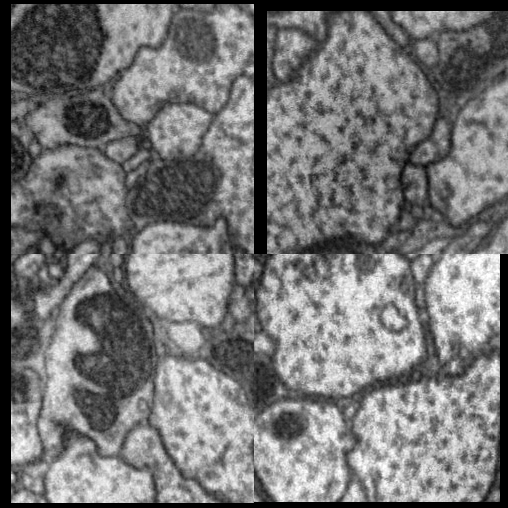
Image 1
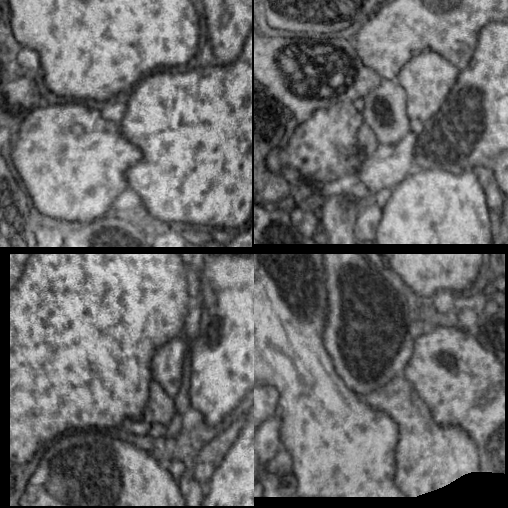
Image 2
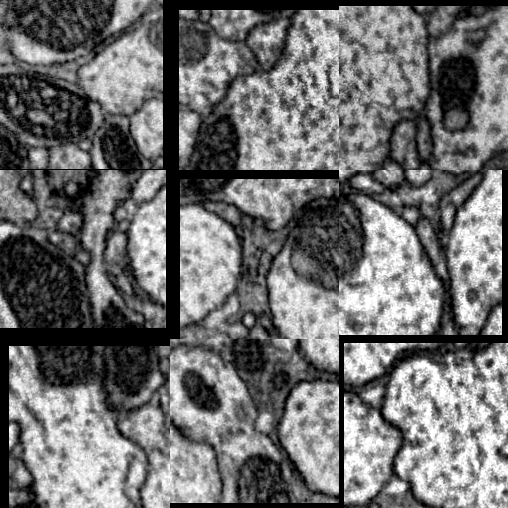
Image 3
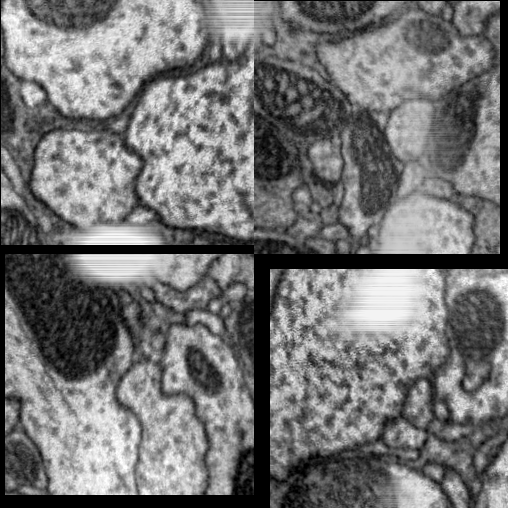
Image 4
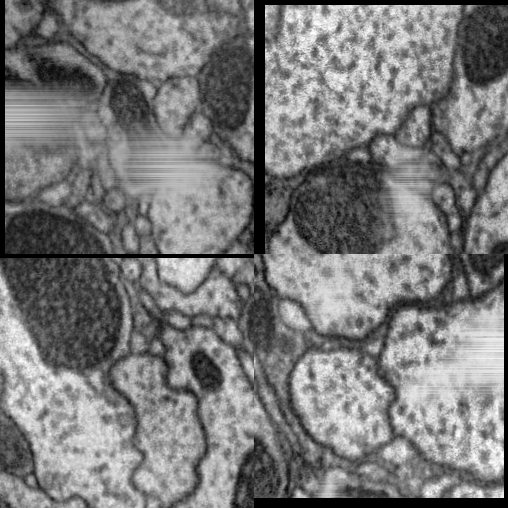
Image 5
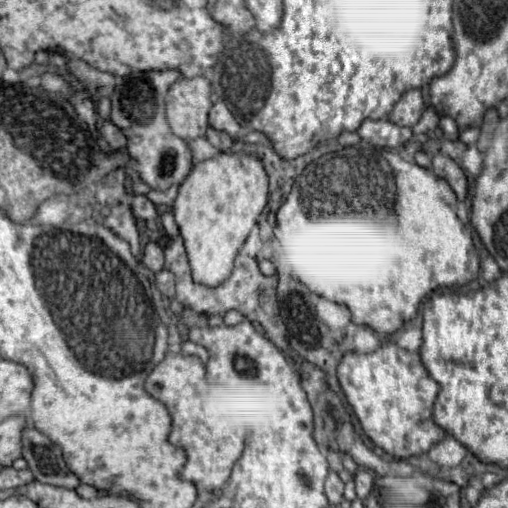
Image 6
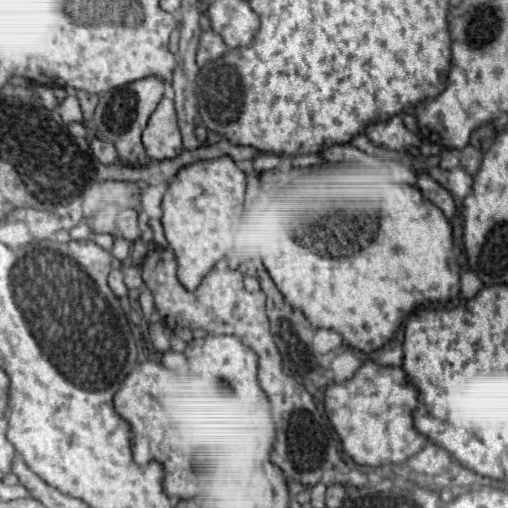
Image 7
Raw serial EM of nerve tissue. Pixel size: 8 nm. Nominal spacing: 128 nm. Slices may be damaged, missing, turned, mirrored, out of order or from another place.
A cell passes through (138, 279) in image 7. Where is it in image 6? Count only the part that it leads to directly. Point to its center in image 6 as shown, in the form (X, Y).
(153, 257)

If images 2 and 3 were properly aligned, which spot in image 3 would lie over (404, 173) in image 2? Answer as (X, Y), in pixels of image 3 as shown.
(141, 197)

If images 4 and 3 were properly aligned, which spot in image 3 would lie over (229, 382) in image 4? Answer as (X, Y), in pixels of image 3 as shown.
(234, 398)

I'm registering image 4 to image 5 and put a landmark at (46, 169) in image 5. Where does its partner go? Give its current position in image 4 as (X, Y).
(284, 201)

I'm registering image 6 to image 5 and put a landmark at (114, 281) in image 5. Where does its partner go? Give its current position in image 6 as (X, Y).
(142, 293)

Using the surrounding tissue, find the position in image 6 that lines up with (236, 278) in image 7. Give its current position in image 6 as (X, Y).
(257, 254)

